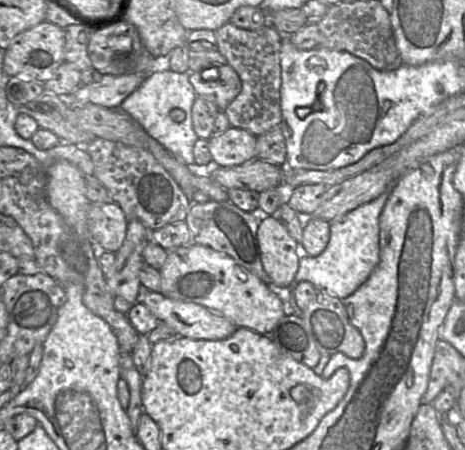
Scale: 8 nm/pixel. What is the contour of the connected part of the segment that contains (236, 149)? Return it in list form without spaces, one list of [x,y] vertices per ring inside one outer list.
[[[230,127],[219,135],[209,138],[209,149],[215,166],[232,167],[251,161],[257,157],[257,136],[237,127]]]

